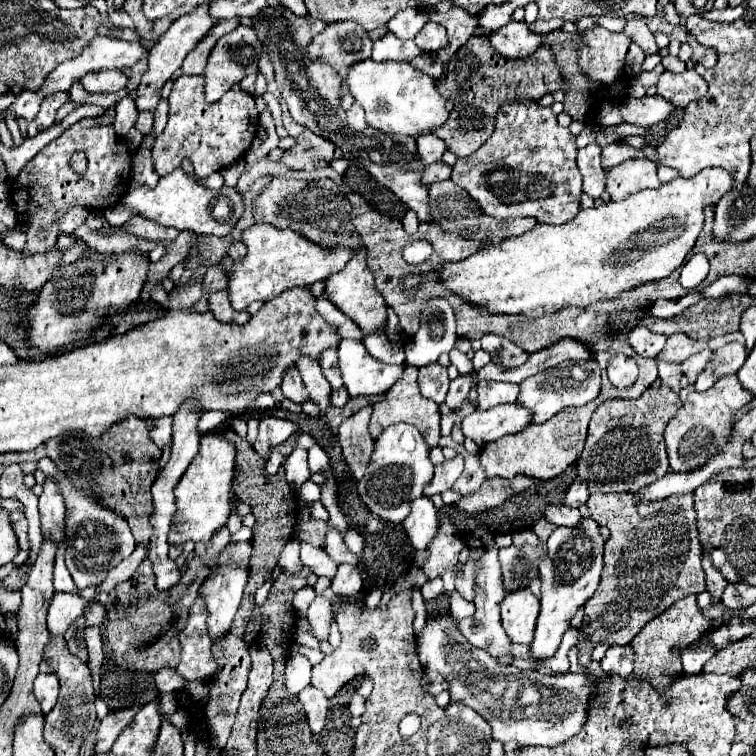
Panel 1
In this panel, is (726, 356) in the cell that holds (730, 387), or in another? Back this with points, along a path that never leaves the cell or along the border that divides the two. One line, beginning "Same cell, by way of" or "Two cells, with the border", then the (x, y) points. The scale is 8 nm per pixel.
Two cells, with the border (693, 389), (696, 389), (698, 392), (705, 392), (706, 390), (709, 390), (722, 376), (725, 376), (726, 374), (737, 374)

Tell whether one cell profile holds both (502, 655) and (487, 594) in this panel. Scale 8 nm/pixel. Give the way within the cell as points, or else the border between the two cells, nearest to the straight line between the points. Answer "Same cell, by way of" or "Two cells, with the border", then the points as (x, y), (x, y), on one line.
Same cell, by way of (490, 624)

